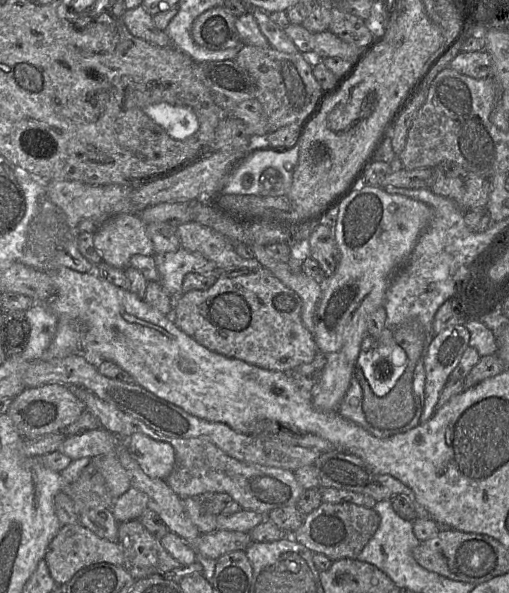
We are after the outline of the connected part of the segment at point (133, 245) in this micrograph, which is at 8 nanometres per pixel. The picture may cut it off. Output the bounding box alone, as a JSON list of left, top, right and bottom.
[94,214,154,269]

